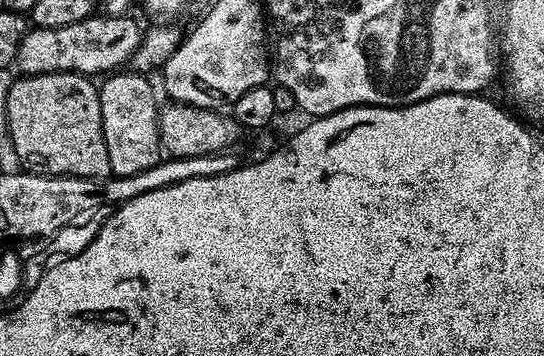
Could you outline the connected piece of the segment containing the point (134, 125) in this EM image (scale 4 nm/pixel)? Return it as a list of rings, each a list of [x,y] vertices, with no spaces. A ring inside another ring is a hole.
[[[126,68],[103,77],[98,86],[104,144],[108,144],[108,164],[111,175],[115,178],[136,176],[136,172],[144,172],[147,168],[152,168],[164,157],[158,131],[160,101],[158,102],[146,78],[149,77],[145,73]]]

